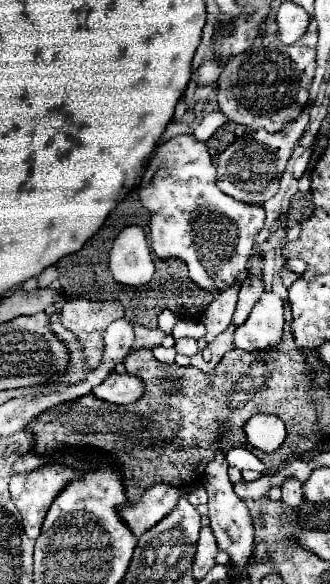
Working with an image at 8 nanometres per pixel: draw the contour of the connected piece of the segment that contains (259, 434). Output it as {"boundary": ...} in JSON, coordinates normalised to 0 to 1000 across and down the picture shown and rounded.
{"boundary":[[[773,709],[748,723],[755,726],[742,726],[742,743],[748,743],[748,753],[773,767],[785,767],[797,774],[827,774],[858,760],[864,726],[839,712],[827,712],[827,709]]]}

